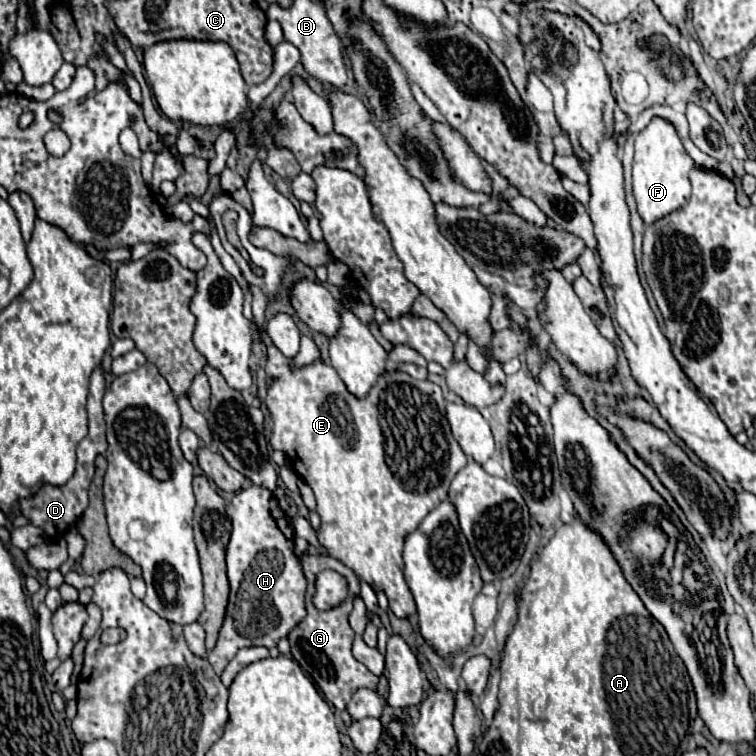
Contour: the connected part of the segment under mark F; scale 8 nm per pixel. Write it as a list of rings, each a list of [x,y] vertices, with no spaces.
[[[653,119],[635,139],[635,159],[633,159],[633,195],[637,199],[637,211],[645,225],[667,217],[675,209],[683,209],[691,197],[689,171],[693,169],[693,159],[681,145],[671,123],[665,119]]]

